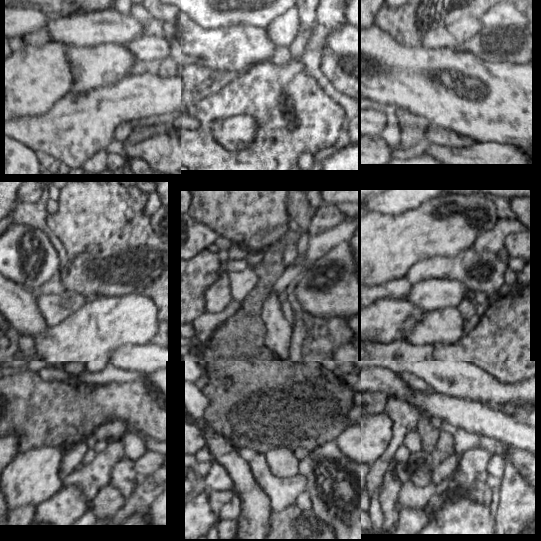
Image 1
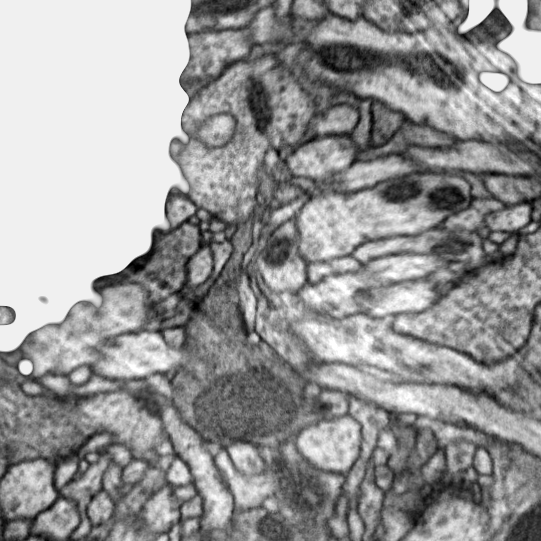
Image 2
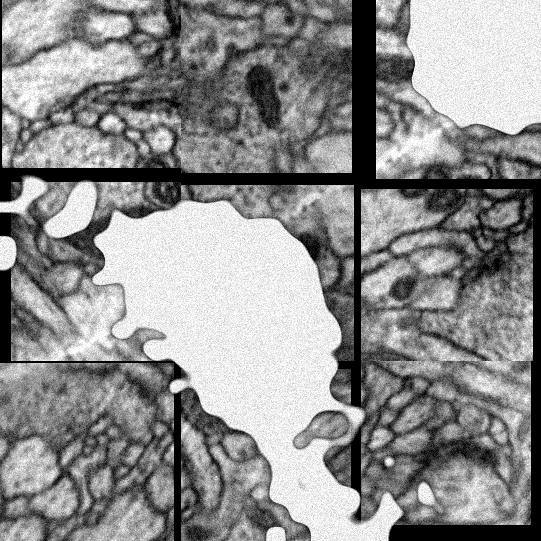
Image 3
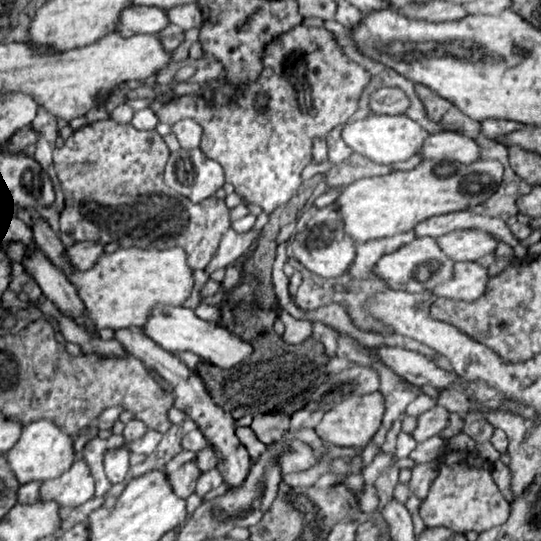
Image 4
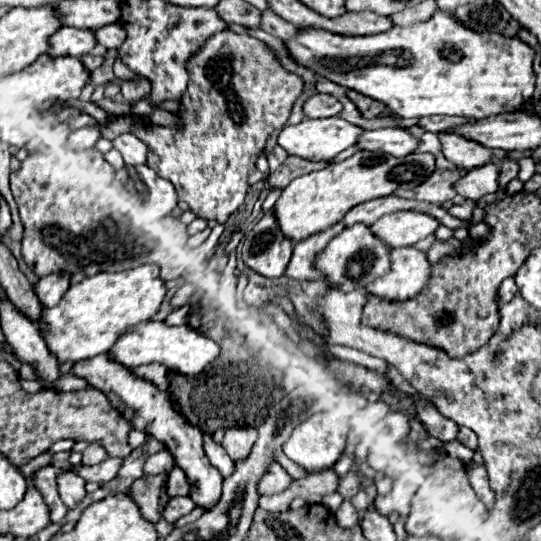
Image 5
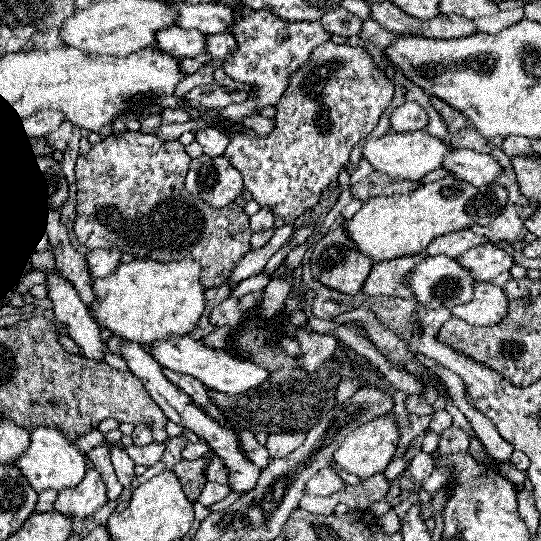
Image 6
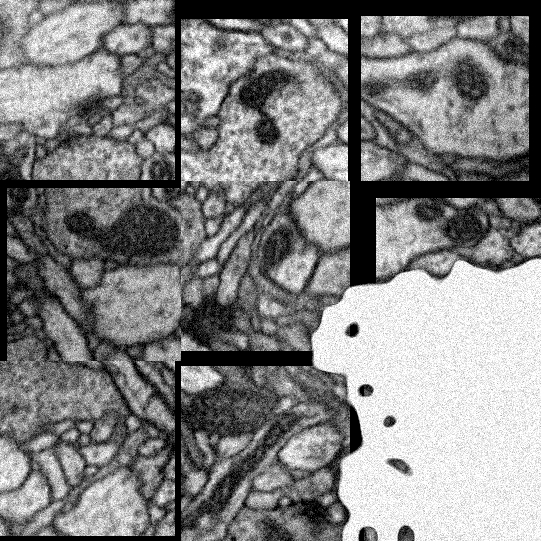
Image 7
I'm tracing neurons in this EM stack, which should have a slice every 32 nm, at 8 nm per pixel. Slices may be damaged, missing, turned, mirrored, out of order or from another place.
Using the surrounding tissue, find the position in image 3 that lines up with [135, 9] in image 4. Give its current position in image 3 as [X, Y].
[105, 14]

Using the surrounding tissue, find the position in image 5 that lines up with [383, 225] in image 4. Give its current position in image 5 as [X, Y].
[317, 218]

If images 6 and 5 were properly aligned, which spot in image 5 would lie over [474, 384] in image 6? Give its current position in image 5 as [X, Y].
[405, 367]

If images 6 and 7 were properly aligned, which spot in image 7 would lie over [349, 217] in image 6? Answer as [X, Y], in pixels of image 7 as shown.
[296, 196]

